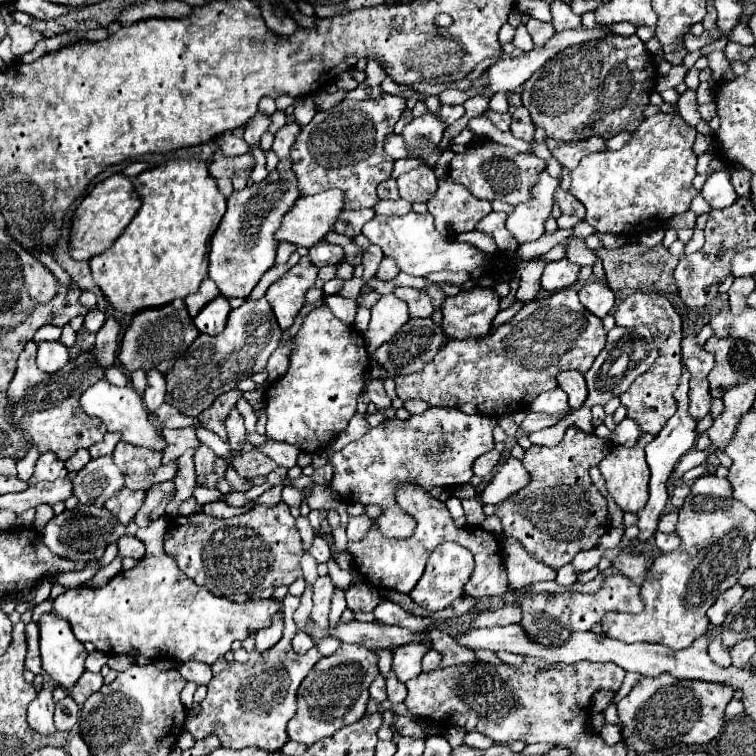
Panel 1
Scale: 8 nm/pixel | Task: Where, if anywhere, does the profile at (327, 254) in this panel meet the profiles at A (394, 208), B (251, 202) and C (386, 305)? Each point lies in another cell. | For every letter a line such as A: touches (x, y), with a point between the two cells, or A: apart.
A: apart
B: apart
C: apart

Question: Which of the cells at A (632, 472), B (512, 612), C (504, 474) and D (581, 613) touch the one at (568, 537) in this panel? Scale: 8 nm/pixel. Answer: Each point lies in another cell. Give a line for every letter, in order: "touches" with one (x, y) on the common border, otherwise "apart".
A: touches (606, 455)
B: apart
C: touches (520, 489)
D: apart

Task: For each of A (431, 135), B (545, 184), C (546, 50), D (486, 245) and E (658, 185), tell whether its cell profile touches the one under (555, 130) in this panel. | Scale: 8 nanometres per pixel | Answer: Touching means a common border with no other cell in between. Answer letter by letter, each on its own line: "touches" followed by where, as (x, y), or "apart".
A: apart
B: apart
C: touches (548, 61)
D: apart
E: touches (638, 125)

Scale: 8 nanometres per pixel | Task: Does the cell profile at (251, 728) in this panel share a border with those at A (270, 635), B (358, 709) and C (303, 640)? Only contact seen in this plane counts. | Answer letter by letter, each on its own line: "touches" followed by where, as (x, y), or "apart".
A: touches (280, 637)
B: touches (296, 697)
C: touches (295, 650)

